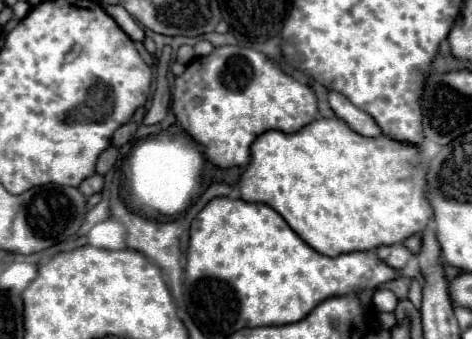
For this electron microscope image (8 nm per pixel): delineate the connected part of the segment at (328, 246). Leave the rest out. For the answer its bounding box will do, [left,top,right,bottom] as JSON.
[239,118,433,256]

